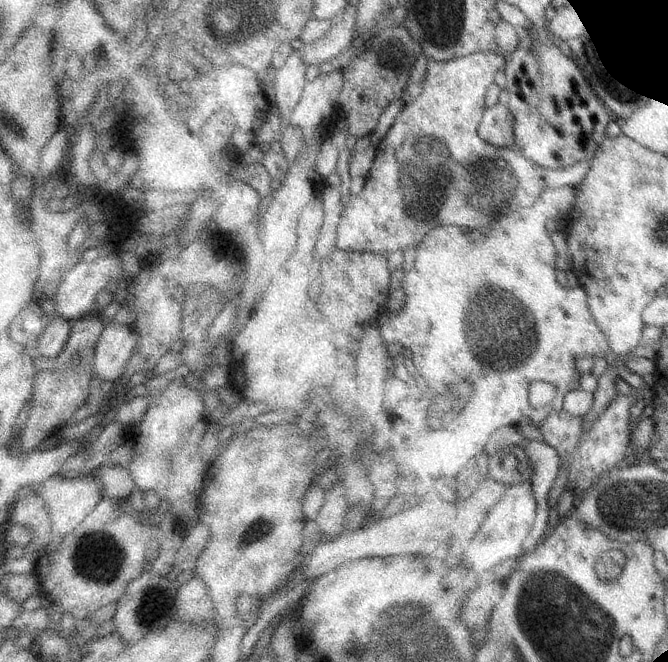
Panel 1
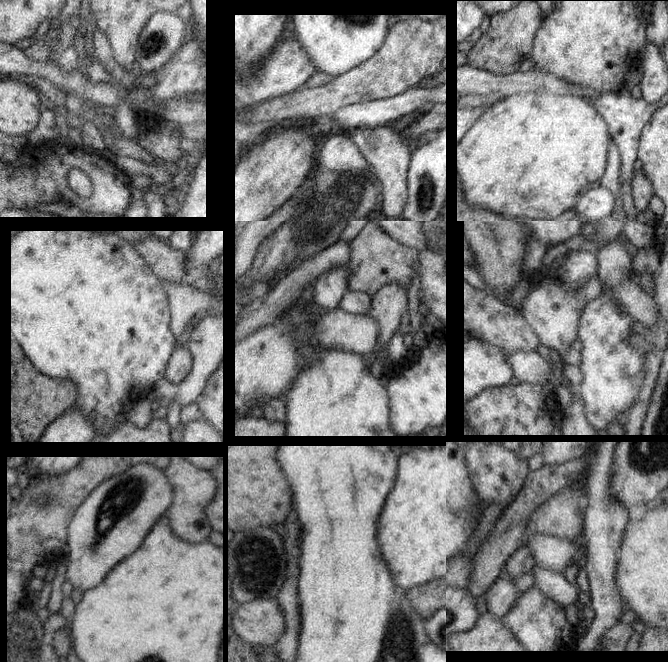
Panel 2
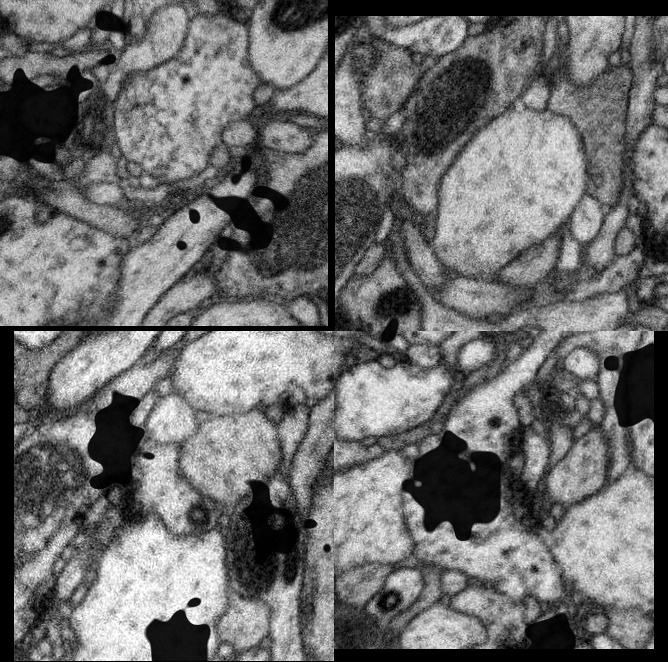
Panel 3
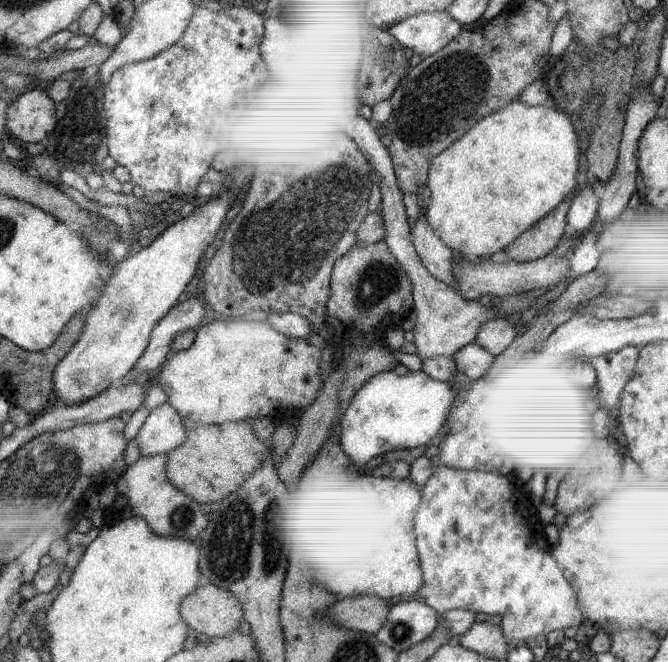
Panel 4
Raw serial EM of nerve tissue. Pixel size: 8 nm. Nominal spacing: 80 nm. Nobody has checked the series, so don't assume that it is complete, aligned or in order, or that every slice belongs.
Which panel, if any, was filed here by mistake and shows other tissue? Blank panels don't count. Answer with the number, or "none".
1

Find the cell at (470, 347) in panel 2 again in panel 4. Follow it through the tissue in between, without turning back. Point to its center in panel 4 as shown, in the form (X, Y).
(389, 413)

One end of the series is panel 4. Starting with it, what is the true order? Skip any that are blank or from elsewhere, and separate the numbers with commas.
4, 3, 2

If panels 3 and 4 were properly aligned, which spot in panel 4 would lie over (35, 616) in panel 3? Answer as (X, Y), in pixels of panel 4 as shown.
(16, 608)

